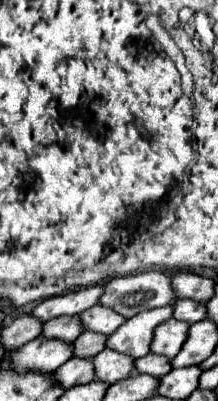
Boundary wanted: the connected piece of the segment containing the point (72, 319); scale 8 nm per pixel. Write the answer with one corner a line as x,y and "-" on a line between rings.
59,316
43,326
43,336
61,338
65,342
73,342
81,332
85,332
81,316

